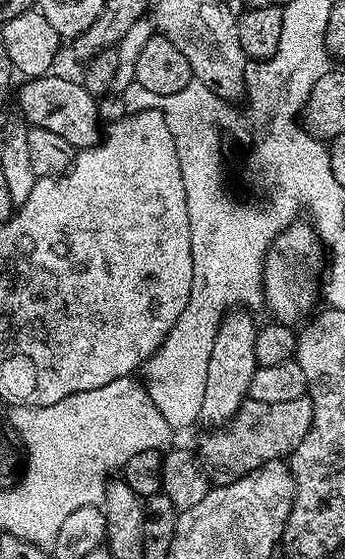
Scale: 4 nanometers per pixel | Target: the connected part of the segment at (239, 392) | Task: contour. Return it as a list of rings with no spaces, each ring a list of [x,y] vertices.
[[[245,308],[230,310],[221,321],[211,346],[211,360],[207,360],[207,384],[203,384],[200,421],[210,422],[208,425],[213,428],[230,422],[249,397],[251,376],[255,376],[258,367],[255,360],[255,336],[259,329],[258,323],[253,323],[249,314],[252,313]]]

